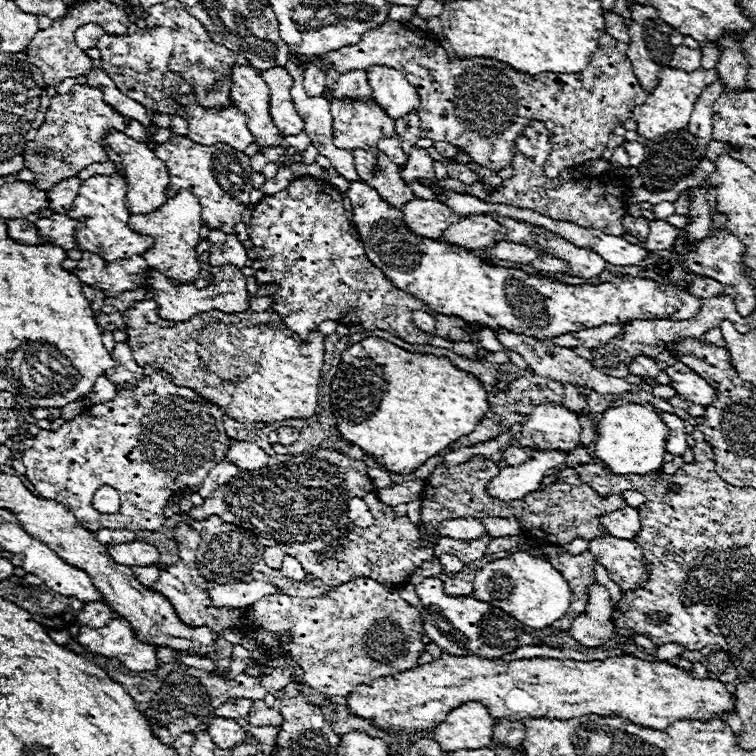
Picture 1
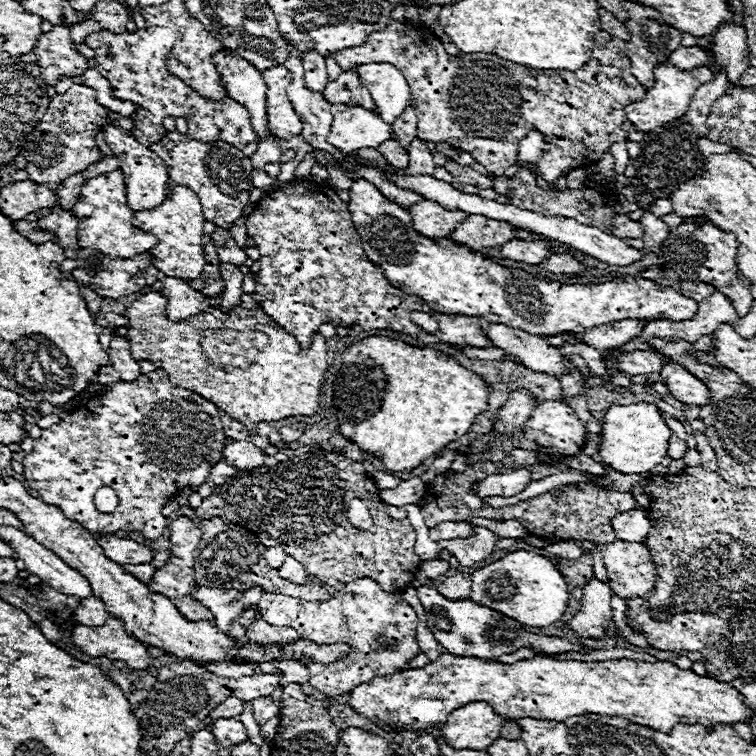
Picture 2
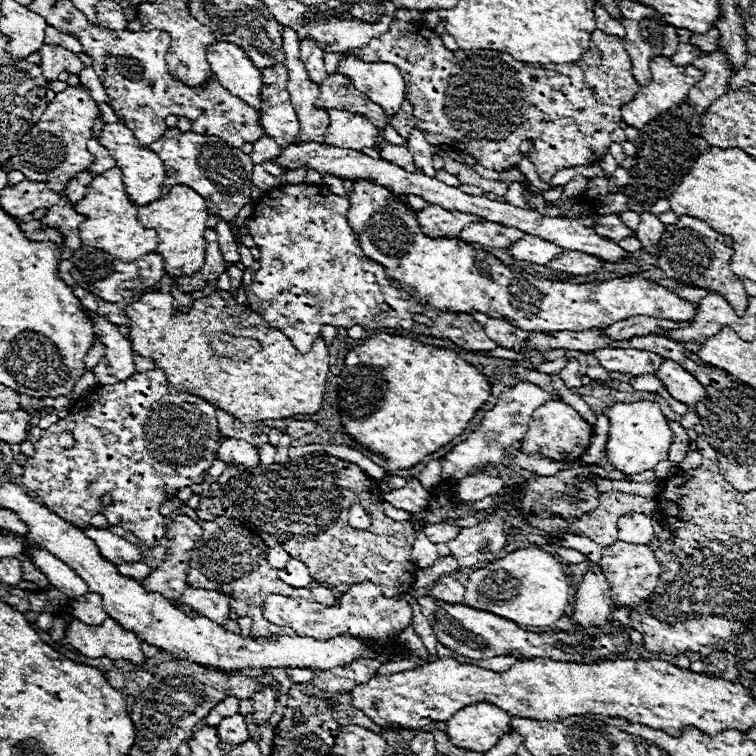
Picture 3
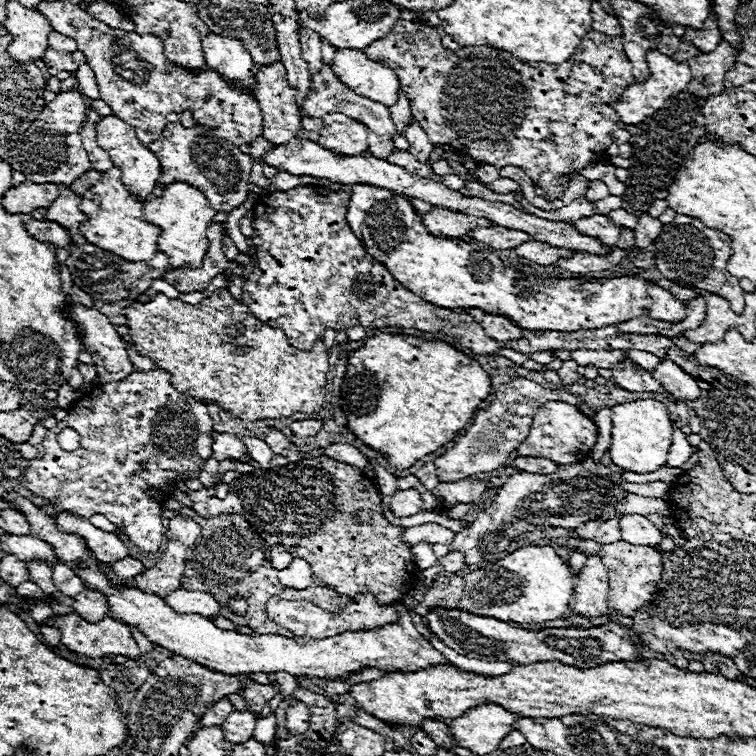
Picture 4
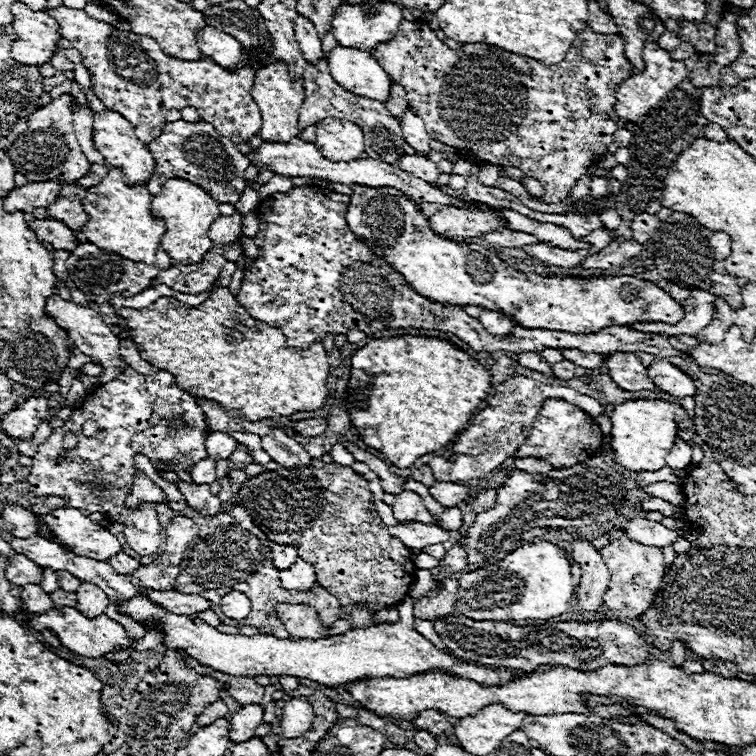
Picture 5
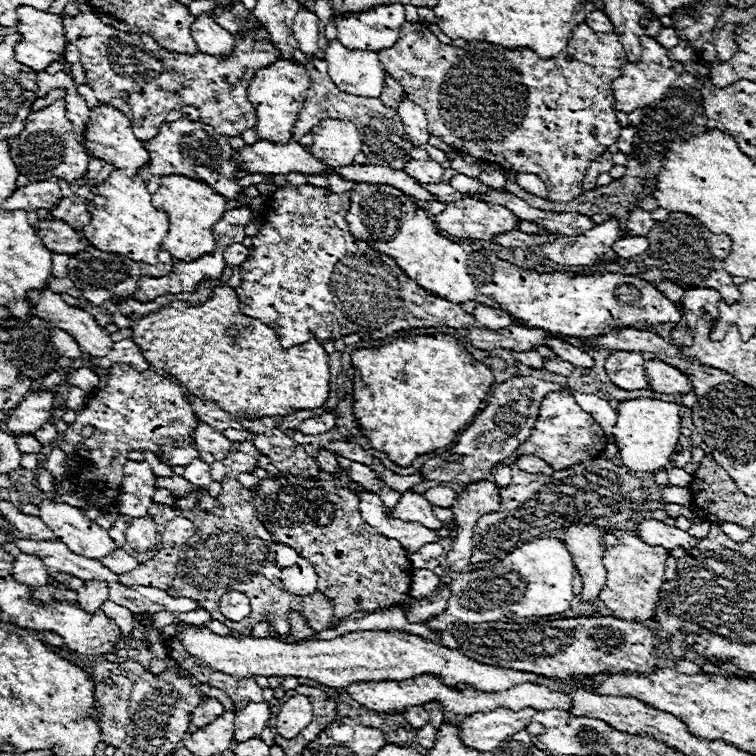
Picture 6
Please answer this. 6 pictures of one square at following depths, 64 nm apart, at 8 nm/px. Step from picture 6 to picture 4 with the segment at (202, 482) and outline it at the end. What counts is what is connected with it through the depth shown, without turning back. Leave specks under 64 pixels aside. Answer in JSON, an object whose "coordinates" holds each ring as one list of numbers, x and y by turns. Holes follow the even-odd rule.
{"coordinates":[[208,458,208,460,200,466,198,480,200,480,204,486,212,486,212,484,216,484,216,482,218,482,218,460]]}

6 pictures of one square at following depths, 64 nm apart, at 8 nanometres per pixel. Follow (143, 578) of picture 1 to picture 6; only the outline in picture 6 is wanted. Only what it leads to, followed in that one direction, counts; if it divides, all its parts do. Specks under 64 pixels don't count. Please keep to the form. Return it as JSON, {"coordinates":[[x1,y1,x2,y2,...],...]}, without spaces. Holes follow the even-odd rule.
{"coordinates":[[122,548,112,550,108,556,100,558,100,562,106,568,110,568,114,574,126,574,126,572,130,572,130,570,134,570,138,566,138,562,128,552,124,552]]}

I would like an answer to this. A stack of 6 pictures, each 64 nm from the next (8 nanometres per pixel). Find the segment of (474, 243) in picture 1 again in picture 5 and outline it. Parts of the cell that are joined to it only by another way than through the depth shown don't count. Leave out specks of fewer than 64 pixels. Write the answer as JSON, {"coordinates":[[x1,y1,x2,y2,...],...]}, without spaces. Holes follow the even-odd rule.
{"coordinates":[[498,230,498,232,492,232,492,234,484,234,482,238,488,244,500,246,500,248,520,248,520,246,528,246,528,244,540,242,536,236,524,234,524,232,516,232,516,230]]}

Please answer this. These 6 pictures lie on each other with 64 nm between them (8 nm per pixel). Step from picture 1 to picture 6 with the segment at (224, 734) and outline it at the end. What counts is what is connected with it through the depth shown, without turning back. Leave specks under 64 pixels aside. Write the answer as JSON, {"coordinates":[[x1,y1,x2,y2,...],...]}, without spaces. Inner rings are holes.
{"coordinates":[[250,702,246,708,242,708,236,714,236,722,234,722,234,734,238,742,244,742,248,738,256,738,270,720,270,706,268,702]]}

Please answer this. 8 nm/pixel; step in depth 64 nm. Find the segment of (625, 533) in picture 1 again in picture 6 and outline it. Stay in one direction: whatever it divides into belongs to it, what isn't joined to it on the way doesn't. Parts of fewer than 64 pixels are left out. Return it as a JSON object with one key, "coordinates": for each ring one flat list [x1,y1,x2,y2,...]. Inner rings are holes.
{"coordinates":[[640,520,636,532,646,544,652,544,652,546,660,544,666,550,672,550,676,546,692,550,700,544,698,538,692,538,688,532,674,528,674,526,668,526,660,520]]}

